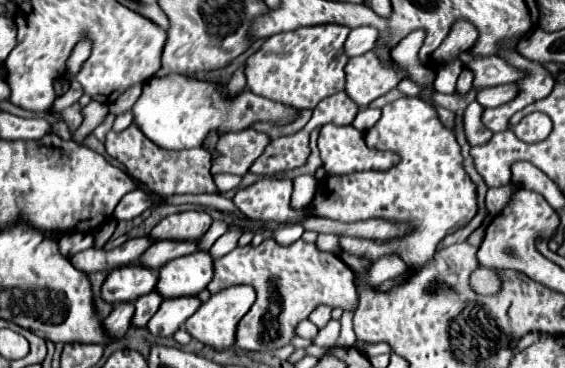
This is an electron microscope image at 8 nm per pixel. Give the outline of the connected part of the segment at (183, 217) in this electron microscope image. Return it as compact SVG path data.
M181 212L163 218L151 232L151 240L197 240L211 226L211 216L205 212Z

